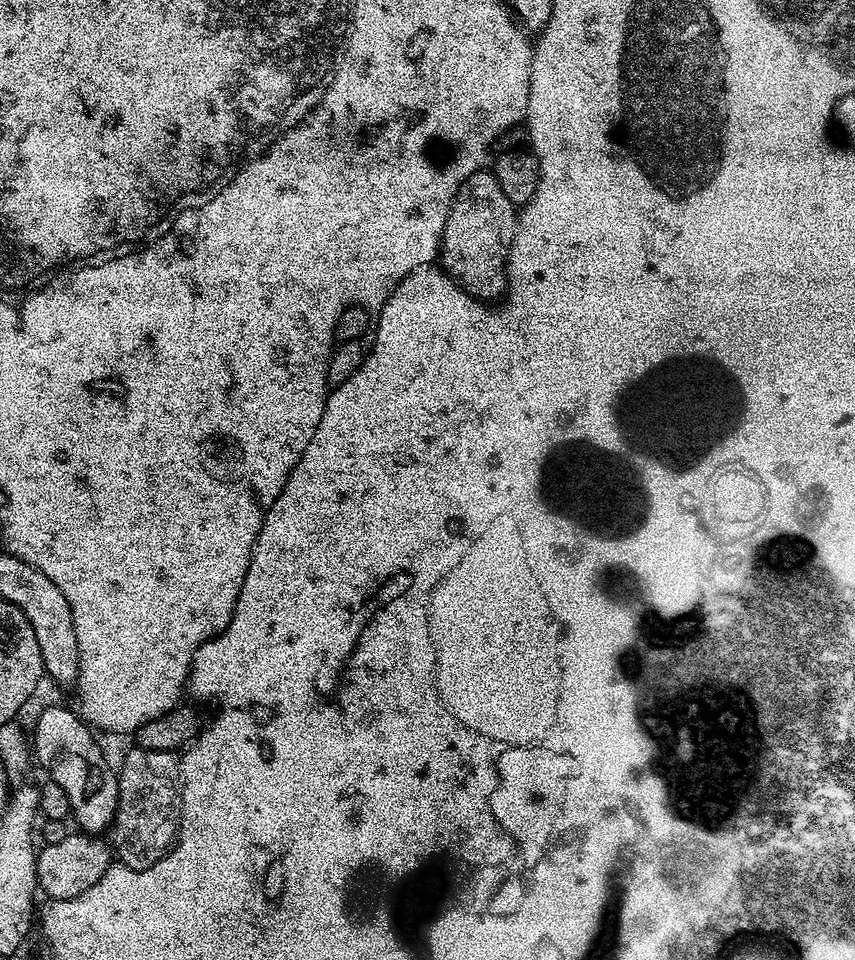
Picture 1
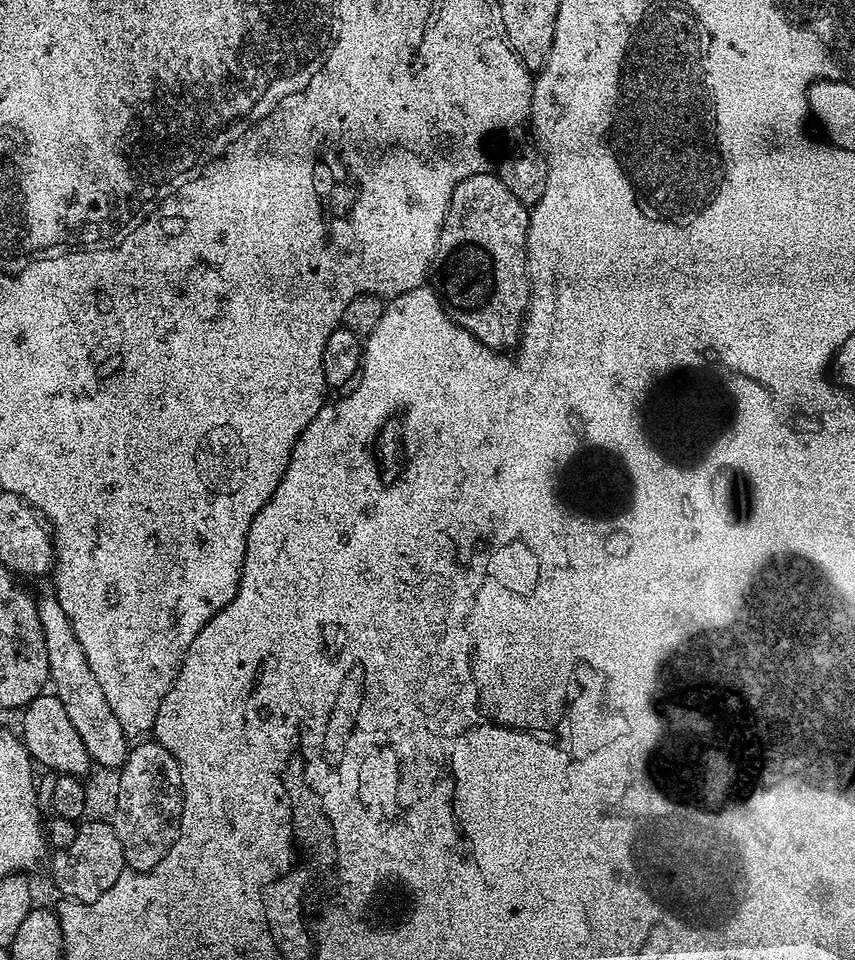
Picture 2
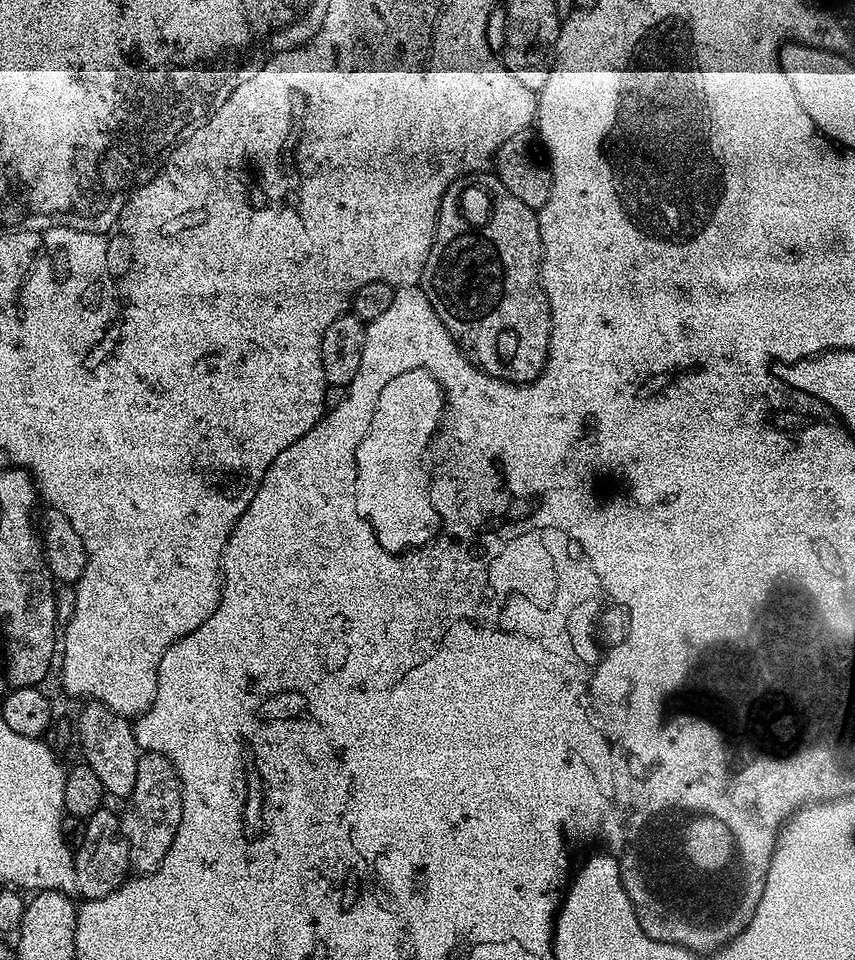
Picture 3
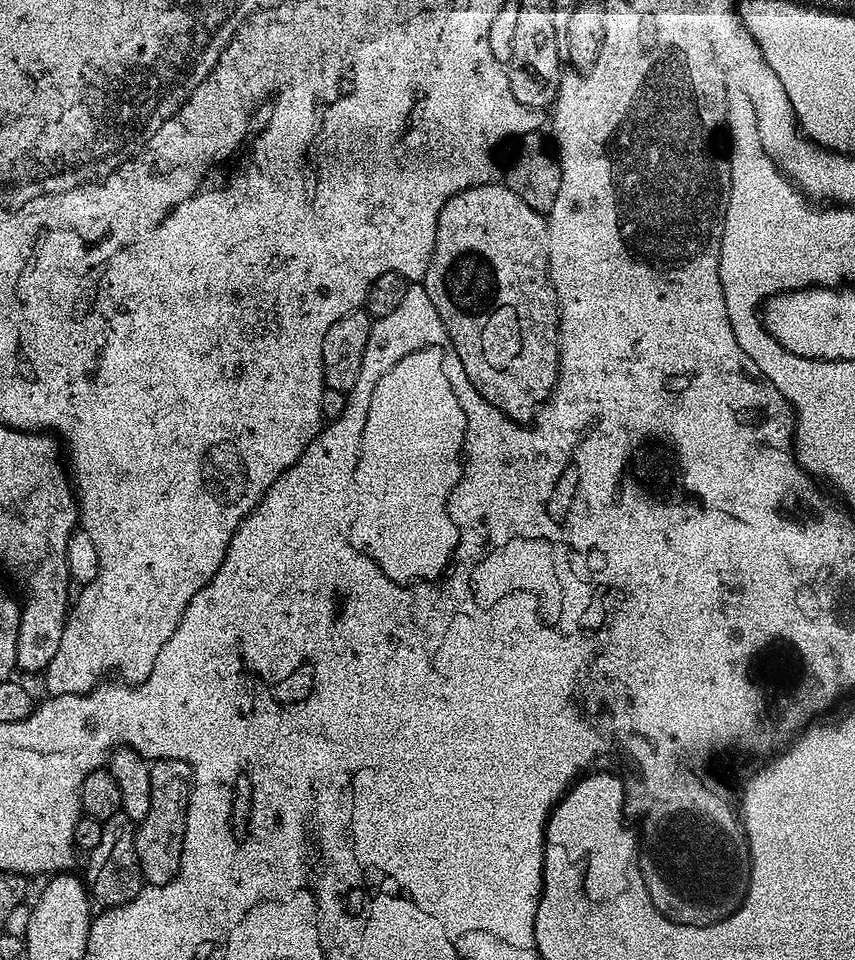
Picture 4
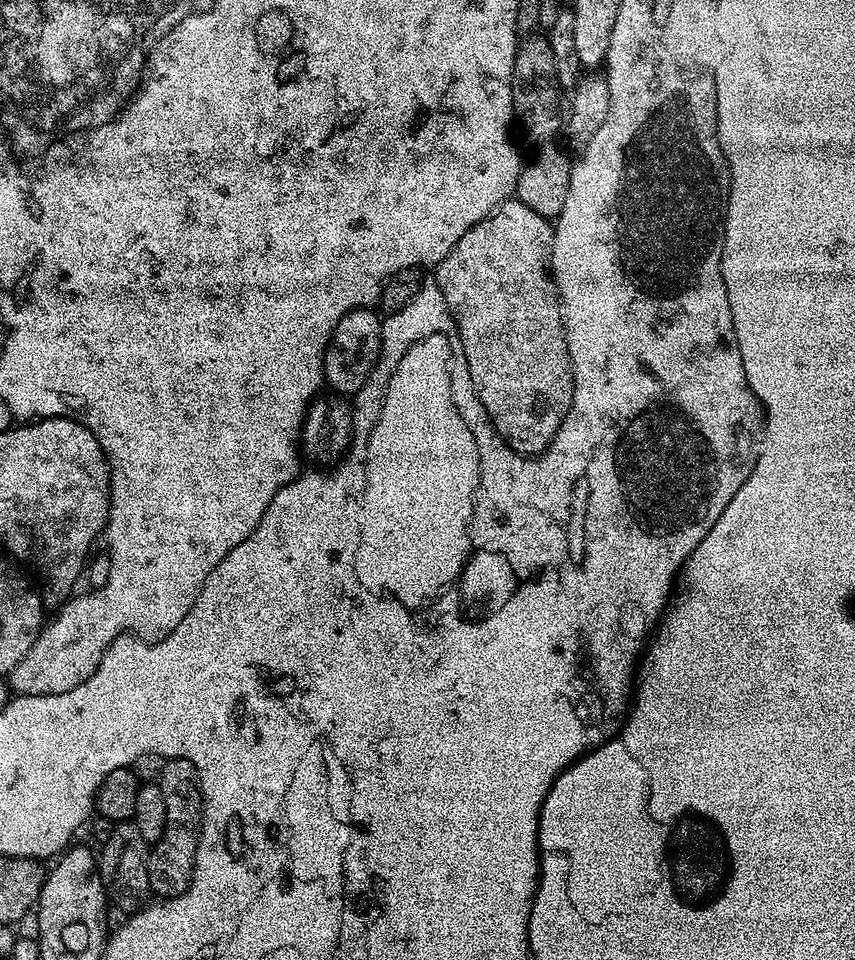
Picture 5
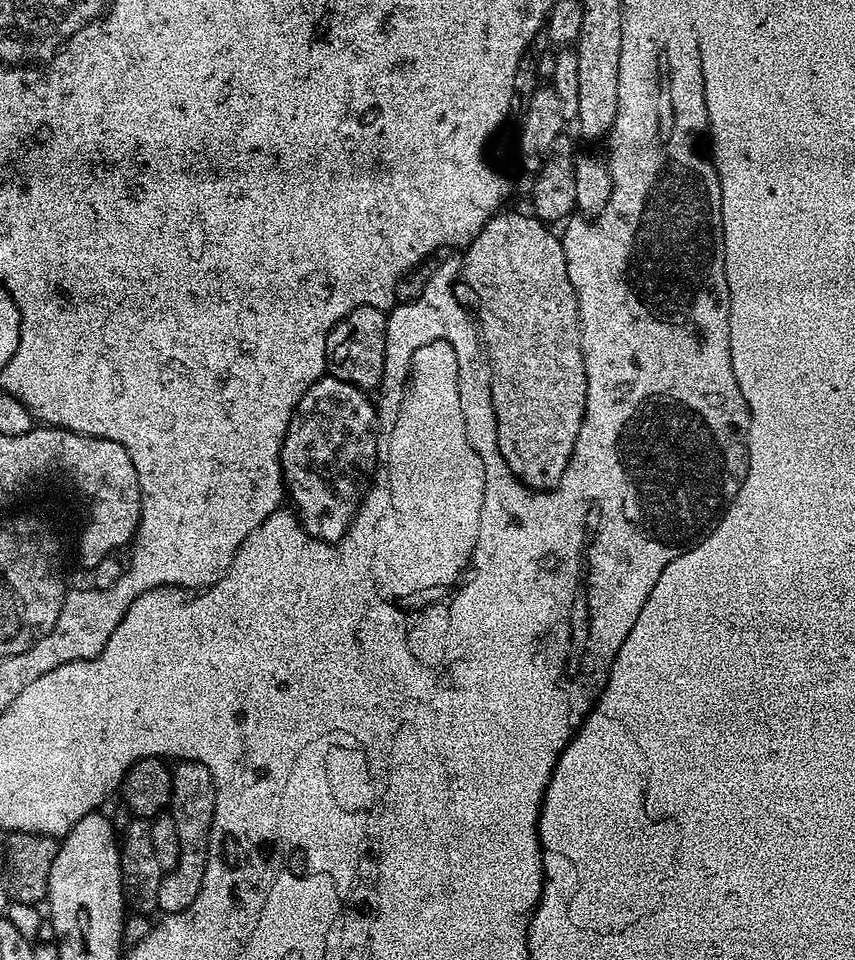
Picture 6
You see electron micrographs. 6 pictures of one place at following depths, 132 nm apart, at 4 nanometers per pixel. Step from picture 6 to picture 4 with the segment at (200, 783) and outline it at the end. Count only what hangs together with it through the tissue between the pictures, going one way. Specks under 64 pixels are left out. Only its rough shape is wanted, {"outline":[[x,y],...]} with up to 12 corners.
{"outline":[[150,764],[150,812],[135,825],[141,877],[180,869],[192,771]]}

